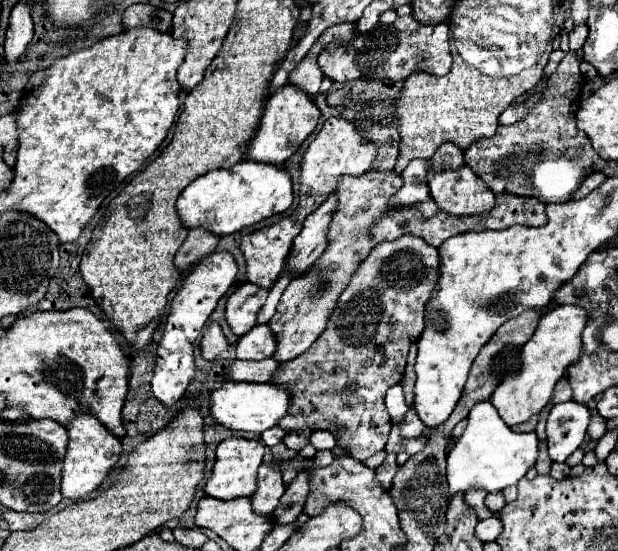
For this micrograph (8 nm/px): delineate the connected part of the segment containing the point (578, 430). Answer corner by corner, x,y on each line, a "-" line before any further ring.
568,400
556,404
546,420
546,436
548,436
548,454
554,462
564,462
586,436
586,428
590,422
590,410
586,404

